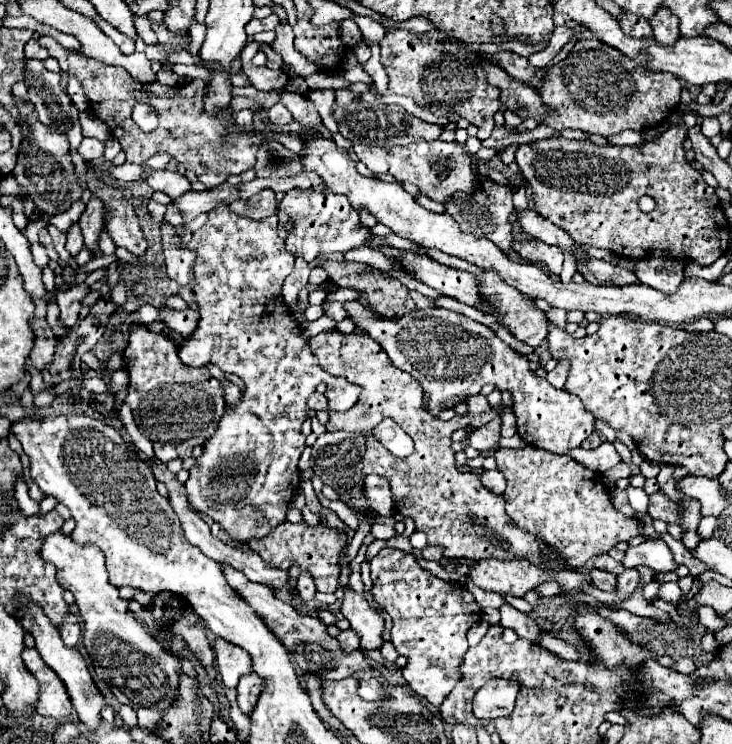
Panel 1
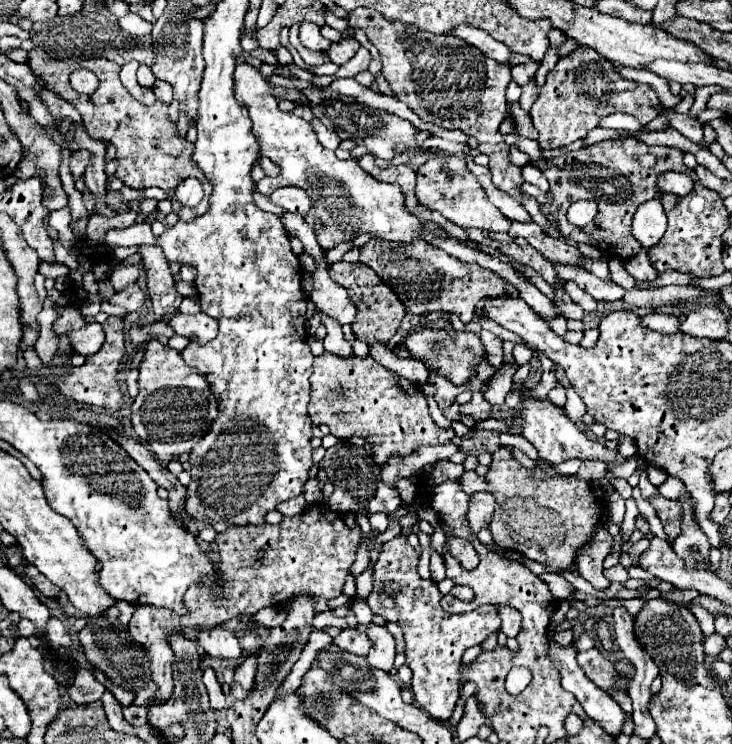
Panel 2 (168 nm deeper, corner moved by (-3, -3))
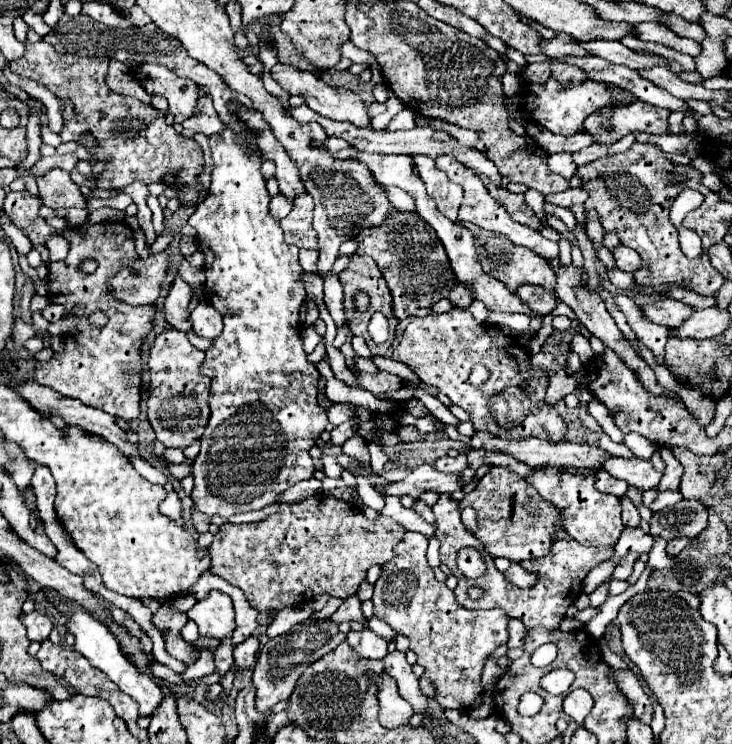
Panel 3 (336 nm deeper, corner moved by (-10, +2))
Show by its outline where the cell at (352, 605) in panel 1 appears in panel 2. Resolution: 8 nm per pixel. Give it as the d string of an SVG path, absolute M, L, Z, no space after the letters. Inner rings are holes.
M376 624L368 626L368 638L372 640L372 650L368 652L366 660L372 668L380 668L384 672L390 672L394 668L394 658L396 658L396 644L392 634Z

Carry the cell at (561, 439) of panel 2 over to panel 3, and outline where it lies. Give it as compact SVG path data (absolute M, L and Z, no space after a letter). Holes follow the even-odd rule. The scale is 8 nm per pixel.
M607 457L605 459L605 471L609 471L613 477L627 481L633 487L639 489L651 489L657 487L661 473L651 467L649 461L641 457Z

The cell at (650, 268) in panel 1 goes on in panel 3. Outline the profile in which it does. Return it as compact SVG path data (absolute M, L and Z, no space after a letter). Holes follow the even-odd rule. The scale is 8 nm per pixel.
M619 245L615 251L613 251L613 257L615 257L615 261L617 261L617 267L621 269L621 271L635 271L635 269L639 269L639 265L643 265L643 259L633 251L633 249L627 249L627 247L623 247L623 245Z

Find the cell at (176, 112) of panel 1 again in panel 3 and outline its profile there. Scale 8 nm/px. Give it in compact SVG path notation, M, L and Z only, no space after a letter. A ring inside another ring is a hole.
M39 41L27 43L25 55L11 61L9 65L11 71L35 79L57 97L73 101L77 121L65 121L61 139L77 141L83 131L91 129L99 143L95 159L109 161L109 185L99 185L101 189L123 189L135 181L141 181L145 185L165 183L175 189L203 189L201 175L205 169L205 161L197 141L181 137L171 125L167 125L165 115L153 105L111 91L105 83L109 57L79 57L69 53L57 53L53 45Z

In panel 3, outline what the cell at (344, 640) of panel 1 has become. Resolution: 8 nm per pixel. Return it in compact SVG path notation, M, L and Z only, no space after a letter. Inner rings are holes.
M369 627L361 631L349 631L347 643L361 655L369 659L383 659L387 655L387 641L373 633Z

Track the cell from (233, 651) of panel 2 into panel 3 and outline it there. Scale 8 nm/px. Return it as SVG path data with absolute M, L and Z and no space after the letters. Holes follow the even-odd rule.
M211 591L205 599L197 601L187 613L187 617L197 623L199 633L203 637L215 637L219 641L233 635L233 615L233 601L221 591Z

